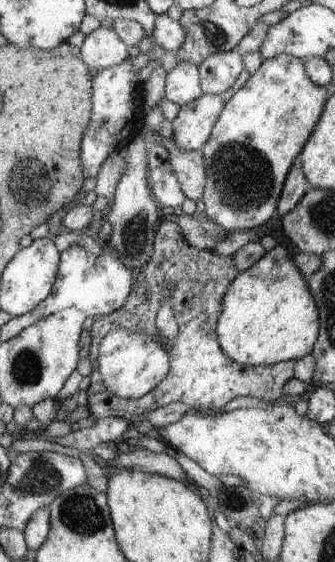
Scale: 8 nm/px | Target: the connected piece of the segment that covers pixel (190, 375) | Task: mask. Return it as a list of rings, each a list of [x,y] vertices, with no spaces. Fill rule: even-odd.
[[[173,221],[159,224],[155,232],[151,257],[147,265],[141,269],[141,273],[136,272],[133,289],[125,303],[117,311],[94,319],[95,323],[90,331],[93,341],[88,355],[93,363],[93,369],[89,376],[90,385],[86,390],[87,407],[91,415],[97,420],[109,416],[123,418],[133,426],[148,411],[165,407],[175,401],[181,401],[189,408],[221,409],[240,395],[257,397],[268,403],[283,400],[283,388],[287,381],[294,377],[295,360],[270,366],[242,366],[231,361],[219,345],[216,323],[223,309],[222,303],[228,285],[239,274],[233,256],[218,254],[208,249],[200,250],[192,246]],[[169,289],[173,290],[175,301],[173,309],[179,333],[174,340],[165,339],[159,333],[155,333],[158,343],[166,348],[170,357],[170,370],[167,376],[141,398],[130,400],[112,395],[103,384],[97,364],[101,341],[107,333],[117,328],[147,333],[145,327],[156,327],[157,311],[167,295],[166,290]]]

